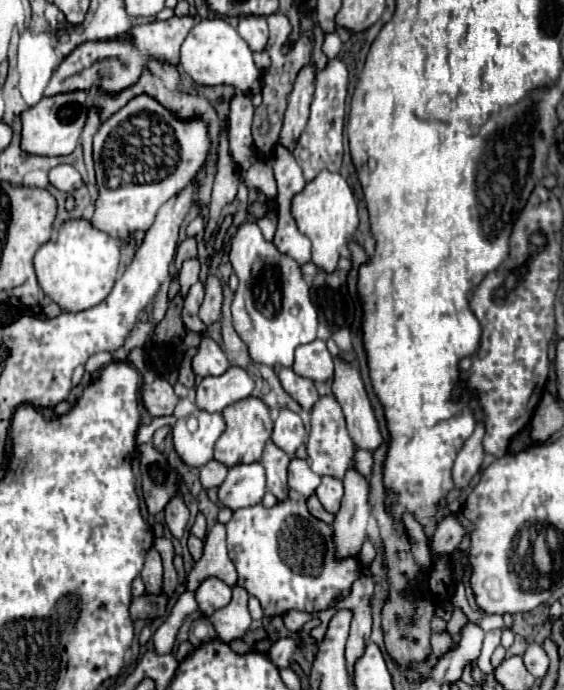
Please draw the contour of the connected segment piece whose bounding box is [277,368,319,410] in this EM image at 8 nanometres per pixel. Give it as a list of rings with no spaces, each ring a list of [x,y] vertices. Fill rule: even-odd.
[[[279,368],[279,370],[277,370],[277,376],[279,376],[279,382],[281,382],[281,386],[285,388],[285,392],[287,392],[293,400],[297,400],[297,402],[301,404],[301,408],[305,408],[305,410],[311,410],[311,408],[313,408],[313,404],[315,404],[317,398],[319,398],[313,380],[301,378],[301,376],[293,374],[291,368]]]

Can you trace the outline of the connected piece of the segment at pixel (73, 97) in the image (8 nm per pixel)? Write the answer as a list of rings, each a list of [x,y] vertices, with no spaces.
[[[67,92],[51,98],[41,98],[37,106],[27,108],[21,114],[21,150],[37,156],[67,156],[79,144],[81,130],[87,120],[89,108],[85,106],[87,92]]]

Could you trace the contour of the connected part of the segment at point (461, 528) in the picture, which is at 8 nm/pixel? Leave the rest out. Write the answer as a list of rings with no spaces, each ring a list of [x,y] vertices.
[[[449,514],[439,522],[439,526],[431,538],[429,550],[433,552],[435,558],[439,558],[441,554],[451,554],[465,536],[467,536],[467,528],[461,522],[459,514]]]

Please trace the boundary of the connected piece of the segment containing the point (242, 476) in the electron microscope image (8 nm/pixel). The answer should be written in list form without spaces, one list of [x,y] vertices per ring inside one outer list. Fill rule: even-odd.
[[[259,462],[231,466],[225,482],[219,486],[219,500],[231,510],[259,504],[263,494],[265,468]]]

